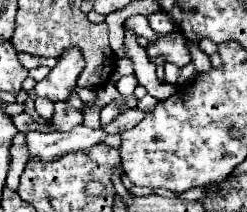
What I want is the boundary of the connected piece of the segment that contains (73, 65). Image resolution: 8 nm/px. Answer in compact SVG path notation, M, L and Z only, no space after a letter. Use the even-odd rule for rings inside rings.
M68 47L64 55L58 57L58 65L48 73L46 79L36 83L36 93L40 97L48 97L50 101L66 101L70 91L76 87L76 79L82 73L86 61L82 51L76 47Z

